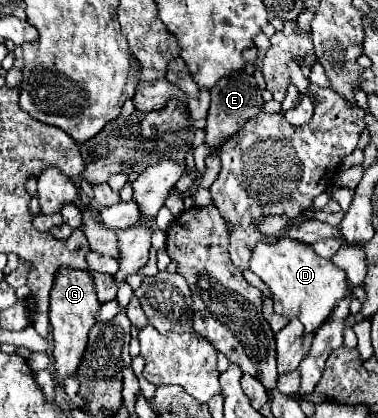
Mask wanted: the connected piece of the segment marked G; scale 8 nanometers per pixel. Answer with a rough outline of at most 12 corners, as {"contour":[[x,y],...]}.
{"contour":[[63,267],[49,305],[57,381],[75,375],[95,325],[93,275]]}

